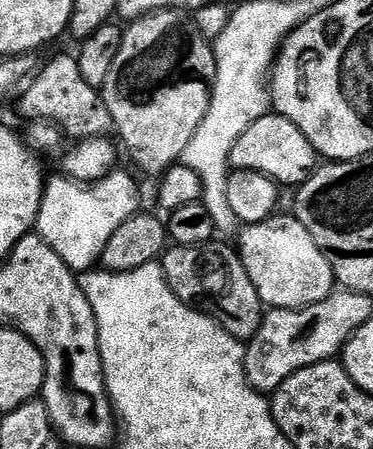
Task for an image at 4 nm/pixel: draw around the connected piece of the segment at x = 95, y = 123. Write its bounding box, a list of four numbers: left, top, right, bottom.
[20,54,114,141]

